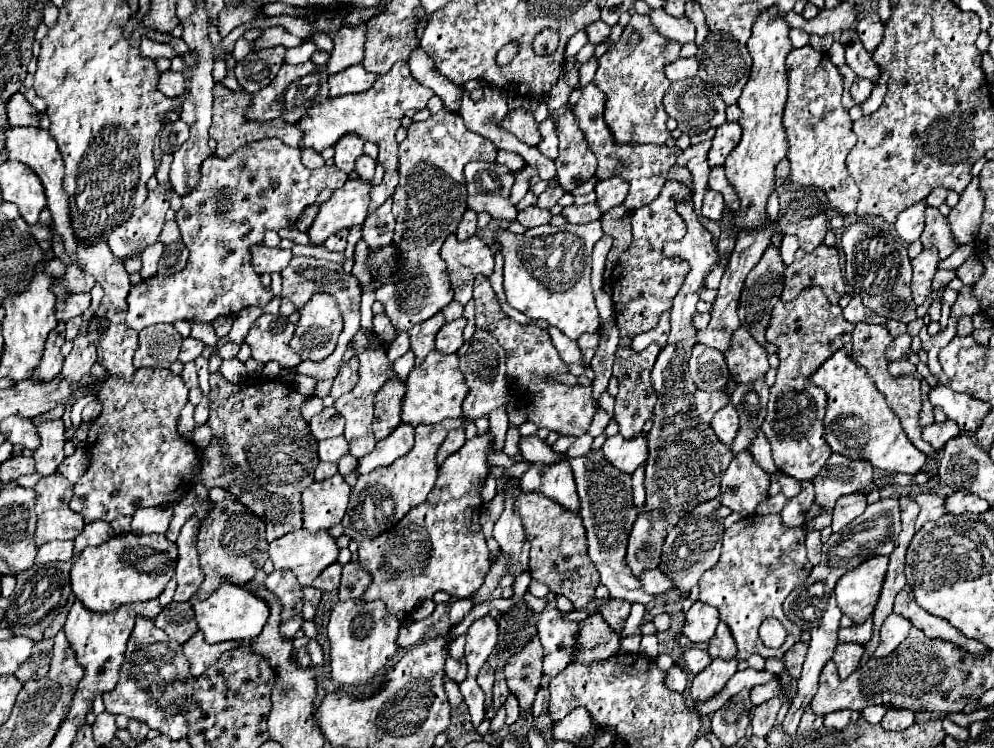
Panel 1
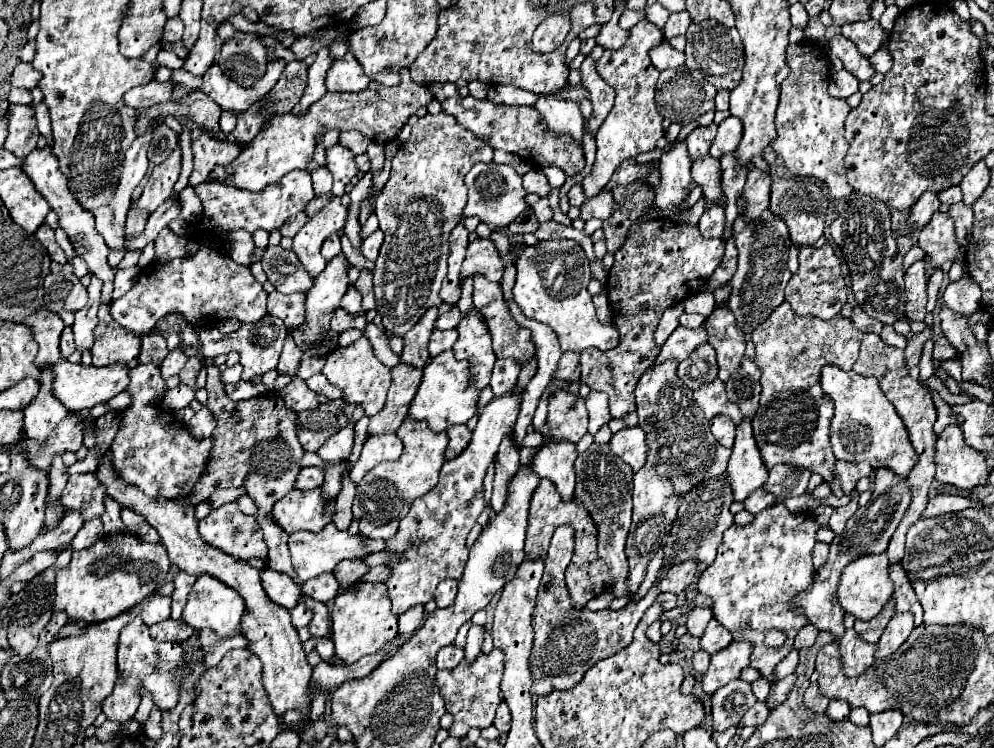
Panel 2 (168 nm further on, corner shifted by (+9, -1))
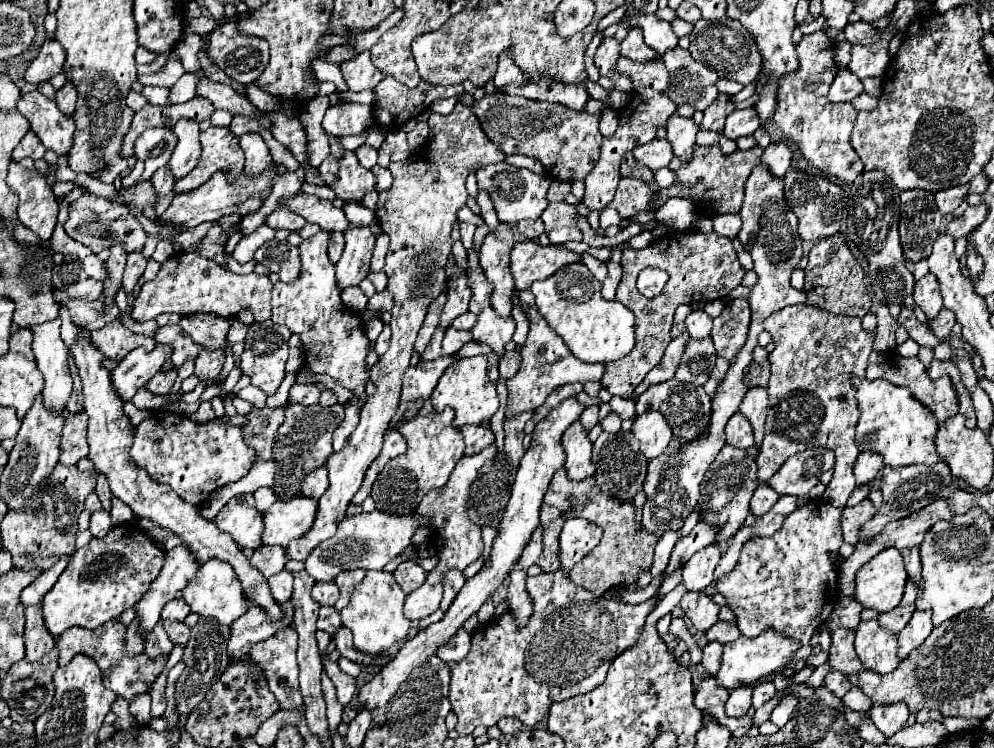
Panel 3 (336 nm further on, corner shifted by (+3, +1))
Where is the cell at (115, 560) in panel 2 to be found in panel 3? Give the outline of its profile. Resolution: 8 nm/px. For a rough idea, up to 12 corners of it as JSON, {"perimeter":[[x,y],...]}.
{"perimeter":[[92,538],[42,598],[54,638],[118,618],[148,592],[164,550]]}

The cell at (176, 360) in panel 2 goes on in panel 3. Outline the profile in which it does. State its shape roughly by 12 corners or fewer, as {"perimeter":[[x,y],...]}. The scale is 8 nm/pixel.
{"perimeter":[[176,370],[158,372],[144,388],[156,396],[168,394]]}

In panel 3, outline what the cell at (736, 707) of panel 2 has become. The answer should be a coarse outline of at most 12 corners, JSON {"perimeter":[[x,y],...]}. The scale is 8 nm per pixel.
{"perimeter":[[734,688],[726,702],[726,714],[744,716],[752,706],[752,688]]}

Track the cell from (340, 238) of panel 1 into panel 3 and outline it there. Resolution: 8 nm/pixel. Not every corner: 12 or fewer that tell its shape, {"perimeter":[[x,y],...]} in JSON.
{"perimeter":[[332,232],[328,256],[332,264],[338,262],[344,250],[344,234]]}

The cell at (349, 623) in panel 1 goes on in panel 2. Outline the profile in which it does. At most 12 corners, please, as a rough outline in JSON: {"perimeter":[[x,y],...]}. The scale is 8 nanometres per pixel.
{"perimeter":[[364,582],[334,598],[336,658],[374,654],[394,638],[384,584]]}

